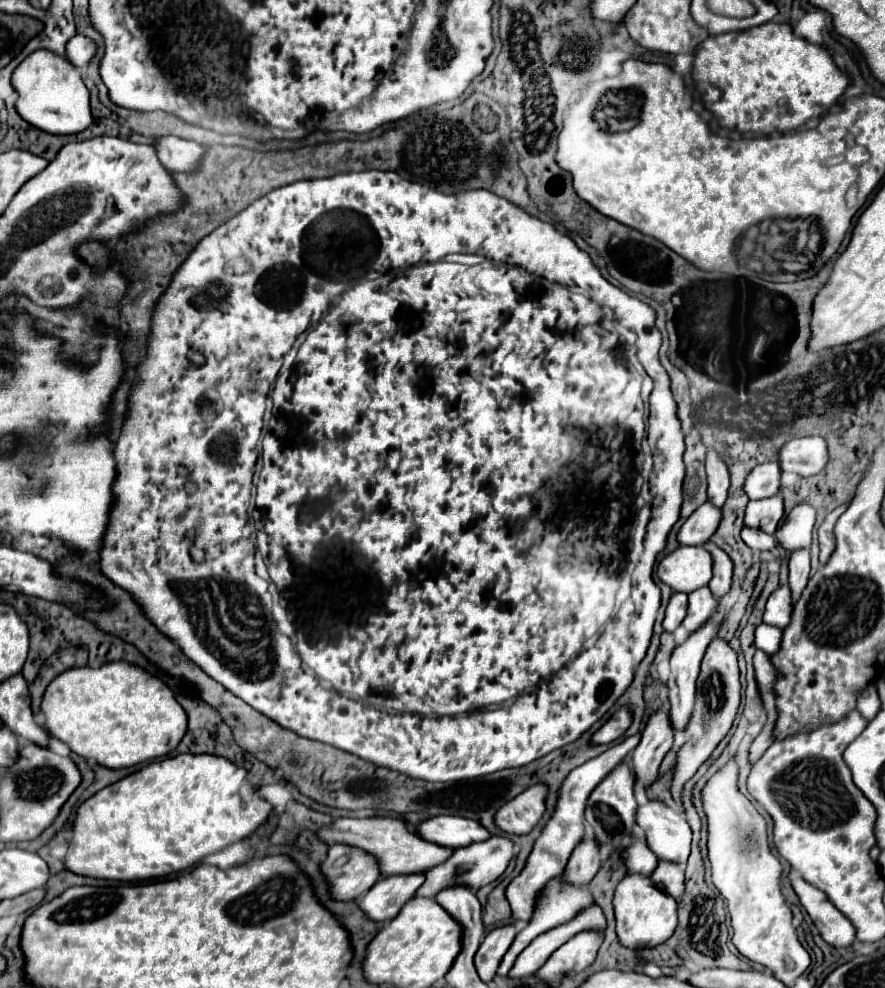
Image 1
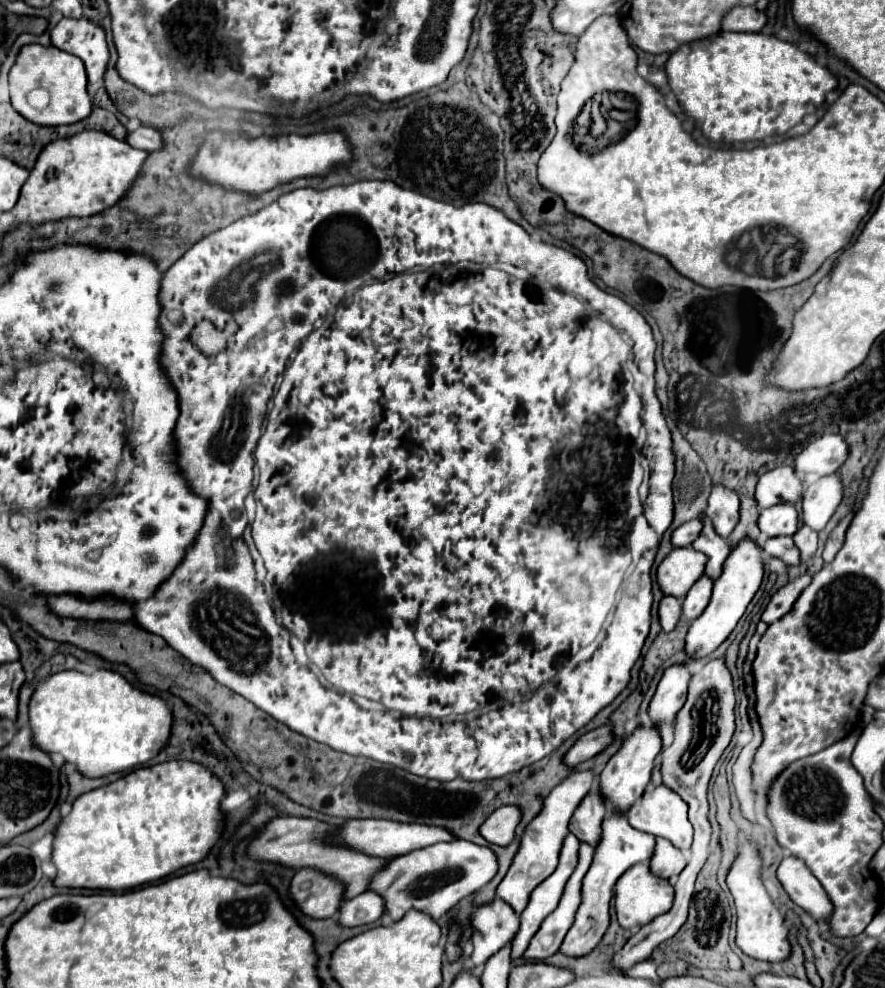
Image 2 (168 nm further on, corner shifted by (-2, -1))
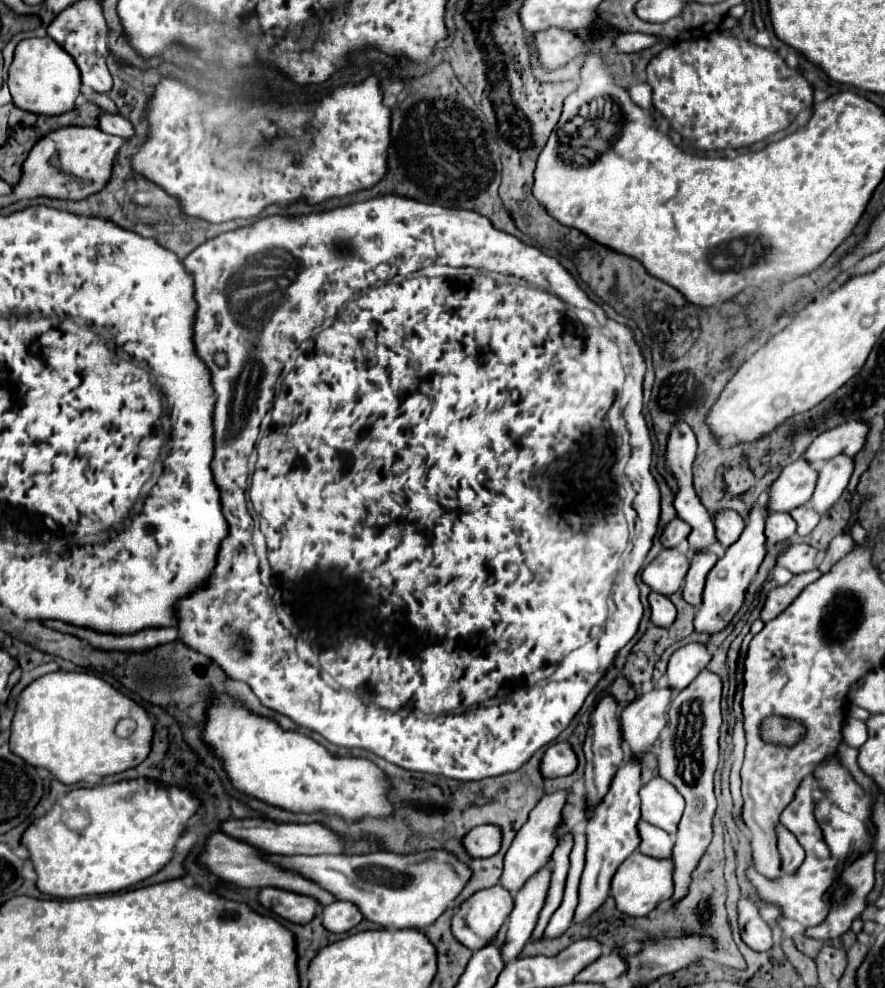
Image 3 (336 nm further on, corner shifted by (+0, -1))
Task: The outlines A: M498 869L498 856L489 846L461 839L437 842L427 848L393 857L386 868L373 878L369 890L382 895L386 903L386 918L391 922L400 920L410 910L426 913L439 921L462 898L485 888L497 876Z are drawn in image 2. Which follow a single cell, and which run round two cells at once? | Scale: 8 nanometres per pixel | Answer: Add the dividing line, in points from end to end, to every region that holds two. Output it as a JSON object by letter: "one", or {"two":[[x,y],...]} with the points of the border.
{"A":"one"}

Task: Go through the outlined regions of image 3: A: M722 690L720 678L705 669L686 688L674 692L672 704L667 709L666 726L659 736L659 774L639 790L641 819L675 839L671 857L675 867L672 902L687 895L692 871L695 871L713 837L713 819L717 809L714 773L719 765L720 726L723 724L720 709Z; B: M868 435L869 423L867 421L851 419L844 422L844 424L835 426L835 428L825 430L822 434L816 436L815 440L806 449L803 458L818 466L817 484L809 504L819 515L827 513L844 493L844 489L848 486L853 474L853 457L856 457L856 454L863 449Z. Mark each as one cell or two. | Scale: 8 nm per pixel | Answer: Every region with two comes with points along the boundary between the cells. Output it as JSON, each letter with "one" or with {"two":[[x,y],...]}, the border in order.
{"A":{"two":[[658,775],[663,777],[684,800],[684,808],[674,836]]},"B":{"two":[[852,457],[846,453],[839,453],[822,460],[817,465]]}}

